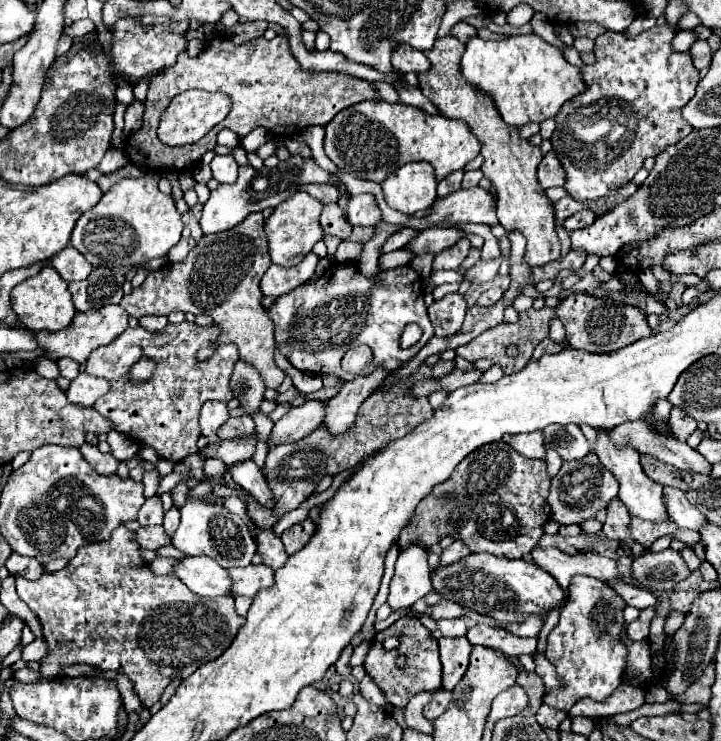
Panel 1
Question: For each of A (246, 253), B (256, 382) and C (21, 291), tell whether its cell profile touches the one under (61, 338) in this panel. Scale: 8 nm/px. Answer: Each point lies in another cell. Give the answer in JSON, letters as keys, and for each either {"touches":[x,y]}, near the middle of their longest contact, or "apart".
{"A":{"touches":[124,309]},"B":"apart","C":{"touches":[58,329]}}

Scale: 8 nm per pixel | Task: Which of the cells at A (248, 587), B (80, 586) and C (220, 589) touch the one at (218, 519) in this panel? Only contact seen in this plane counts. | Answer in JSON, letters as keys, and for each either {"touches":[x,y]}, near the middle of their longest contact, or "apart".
{"A":{"touches":[239,566]},"B":"apart","C":{"touches":[210,558]}}

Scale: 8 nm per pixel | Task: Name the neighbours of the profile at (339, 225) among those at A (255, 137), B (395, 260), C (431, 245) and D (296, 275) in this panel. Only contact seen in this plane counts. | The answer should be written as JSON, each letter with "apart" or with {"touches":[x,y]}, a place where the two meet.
{"A":"apart","B":"apart","C":"apart","D":"apart"}

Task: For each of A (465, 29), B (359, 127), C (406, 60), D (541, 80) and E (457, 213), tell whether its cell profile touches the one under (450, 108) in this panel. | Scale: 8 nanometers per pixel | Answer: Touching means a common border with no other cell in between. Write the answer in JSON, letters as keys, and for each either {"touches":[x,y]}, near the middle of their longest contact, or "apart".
{"A":{"touches":[457,38]},"B":{"touches":[469,129]},"C":{"touches":[429,63]},"D":{"touches":[484,92]},"E":{"touches":[496,208]}}

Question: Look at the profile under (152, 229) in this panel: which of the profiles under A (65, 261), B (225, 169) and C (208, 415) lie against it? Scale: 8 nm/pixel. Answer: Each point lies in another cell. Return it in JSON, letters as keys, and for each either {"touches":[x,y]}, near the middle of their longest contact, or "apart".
{"A":{"touches":[82,254]},"B":"apart","C":"apart"}

